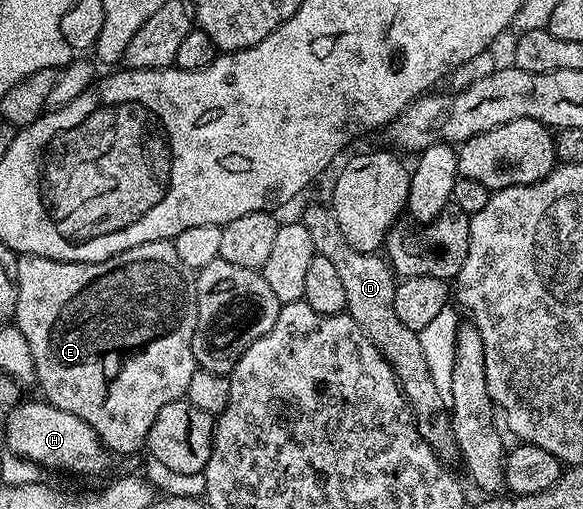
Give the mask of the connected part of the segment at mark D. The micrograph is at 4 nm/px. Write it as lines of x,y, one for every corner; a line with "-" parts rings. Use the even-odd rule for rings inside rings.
326,204
309,206
301,214
301,220
313,239
316,254
329,259
329,263
333,263
333,268
339,272
341,283
345,286
347,316
354,319
361,331
365,331
373,347
377,347
377,351
381,351
383,358
390,363
395,381
407,399
420,435
435,449
440,461
451,463
451,460
456,460
459,448
451,430
449,409
445,398
433,383
433,375
429,375
429,363
425,363
425,351
421,351
421,339
416,330
405,327
405,323
397,319
397,311
393,307
397,274
391,268
390,260
383,258
382,261
378,252
357,251
357,247
353,247
349,239
341,235
341,223
337,223
335,212

